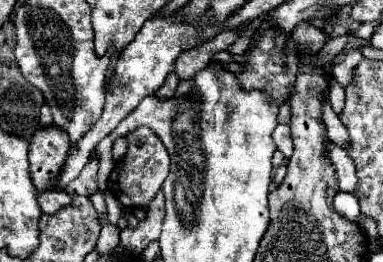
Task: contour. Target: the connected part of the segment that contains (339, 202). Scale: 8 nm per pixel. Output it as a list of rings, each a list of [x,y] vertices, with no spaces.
[[[336,192],[336,196],[334,196],[334,208],[336,208],[336,212],[340,216],[344,216],[350,222],[358,222],[360,220],[358,200],[350,192]]]

